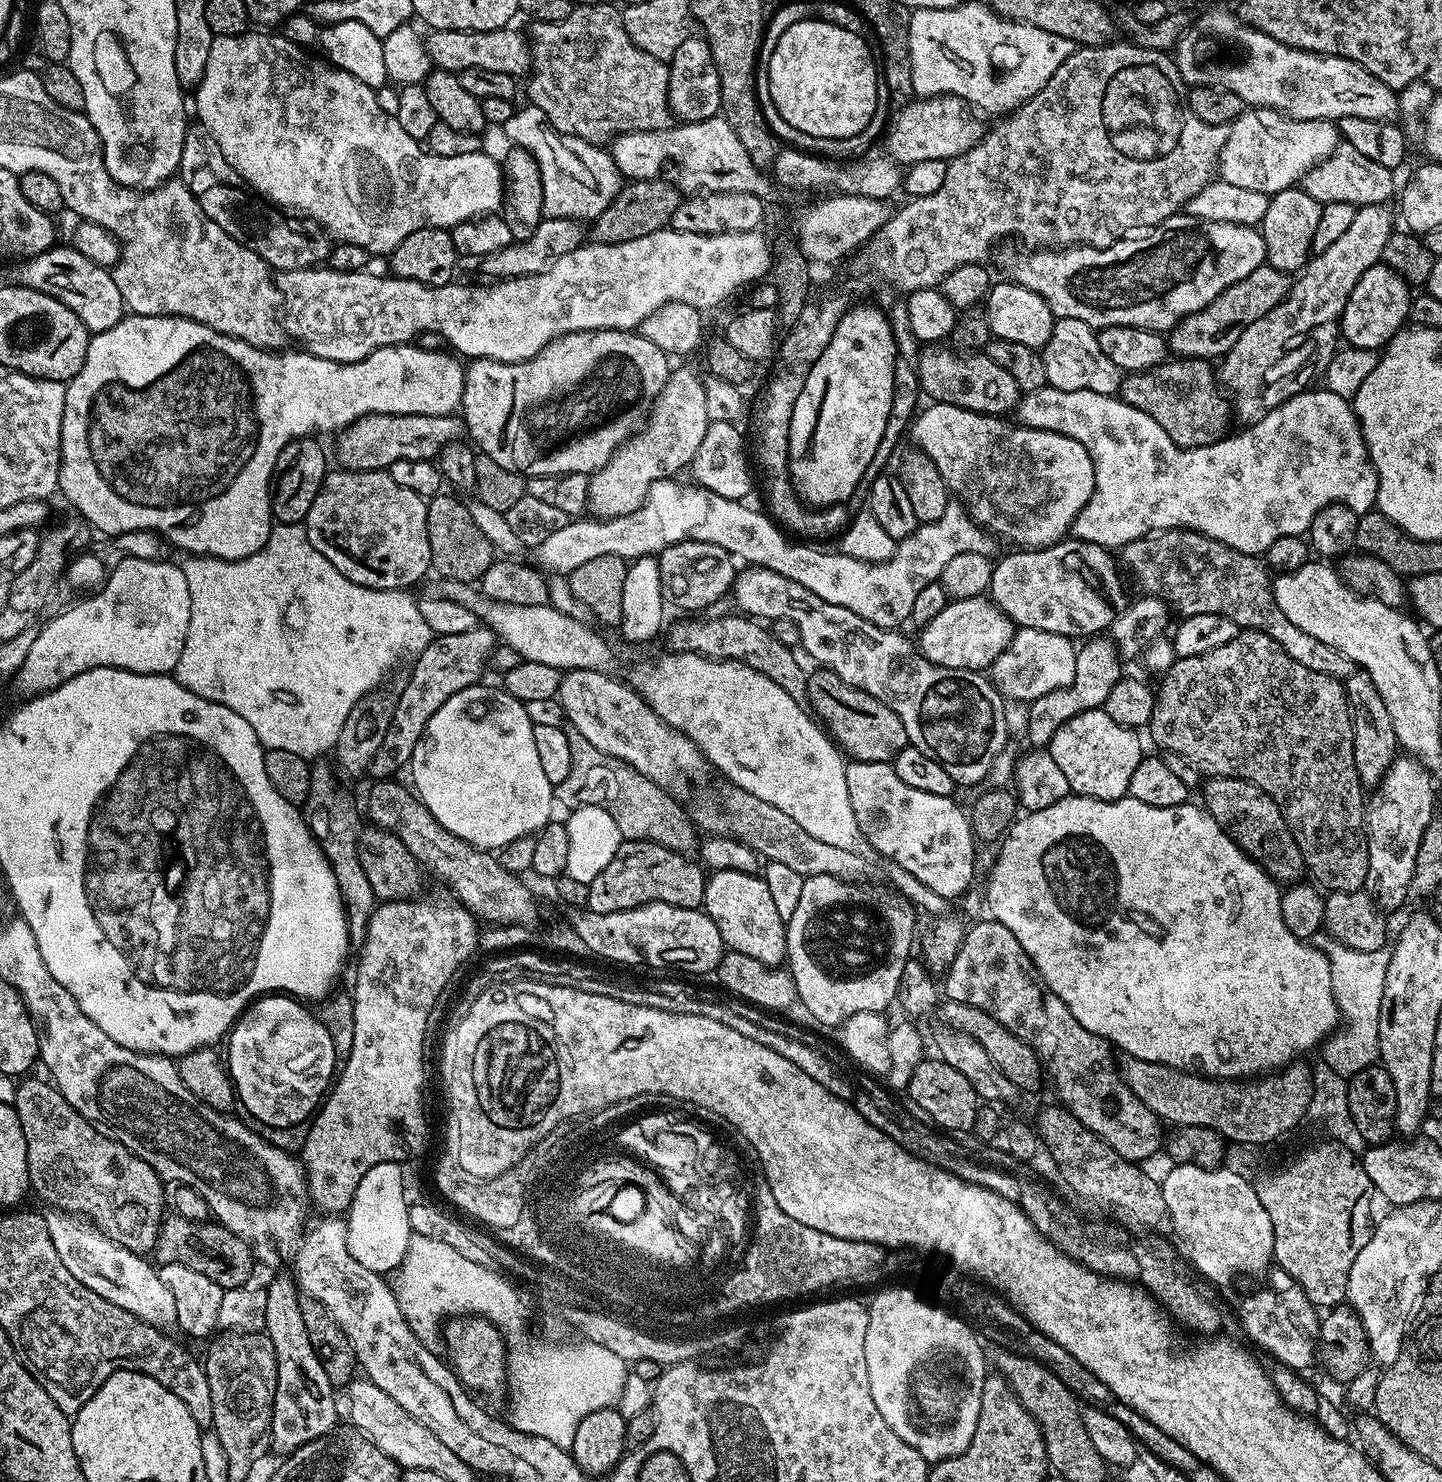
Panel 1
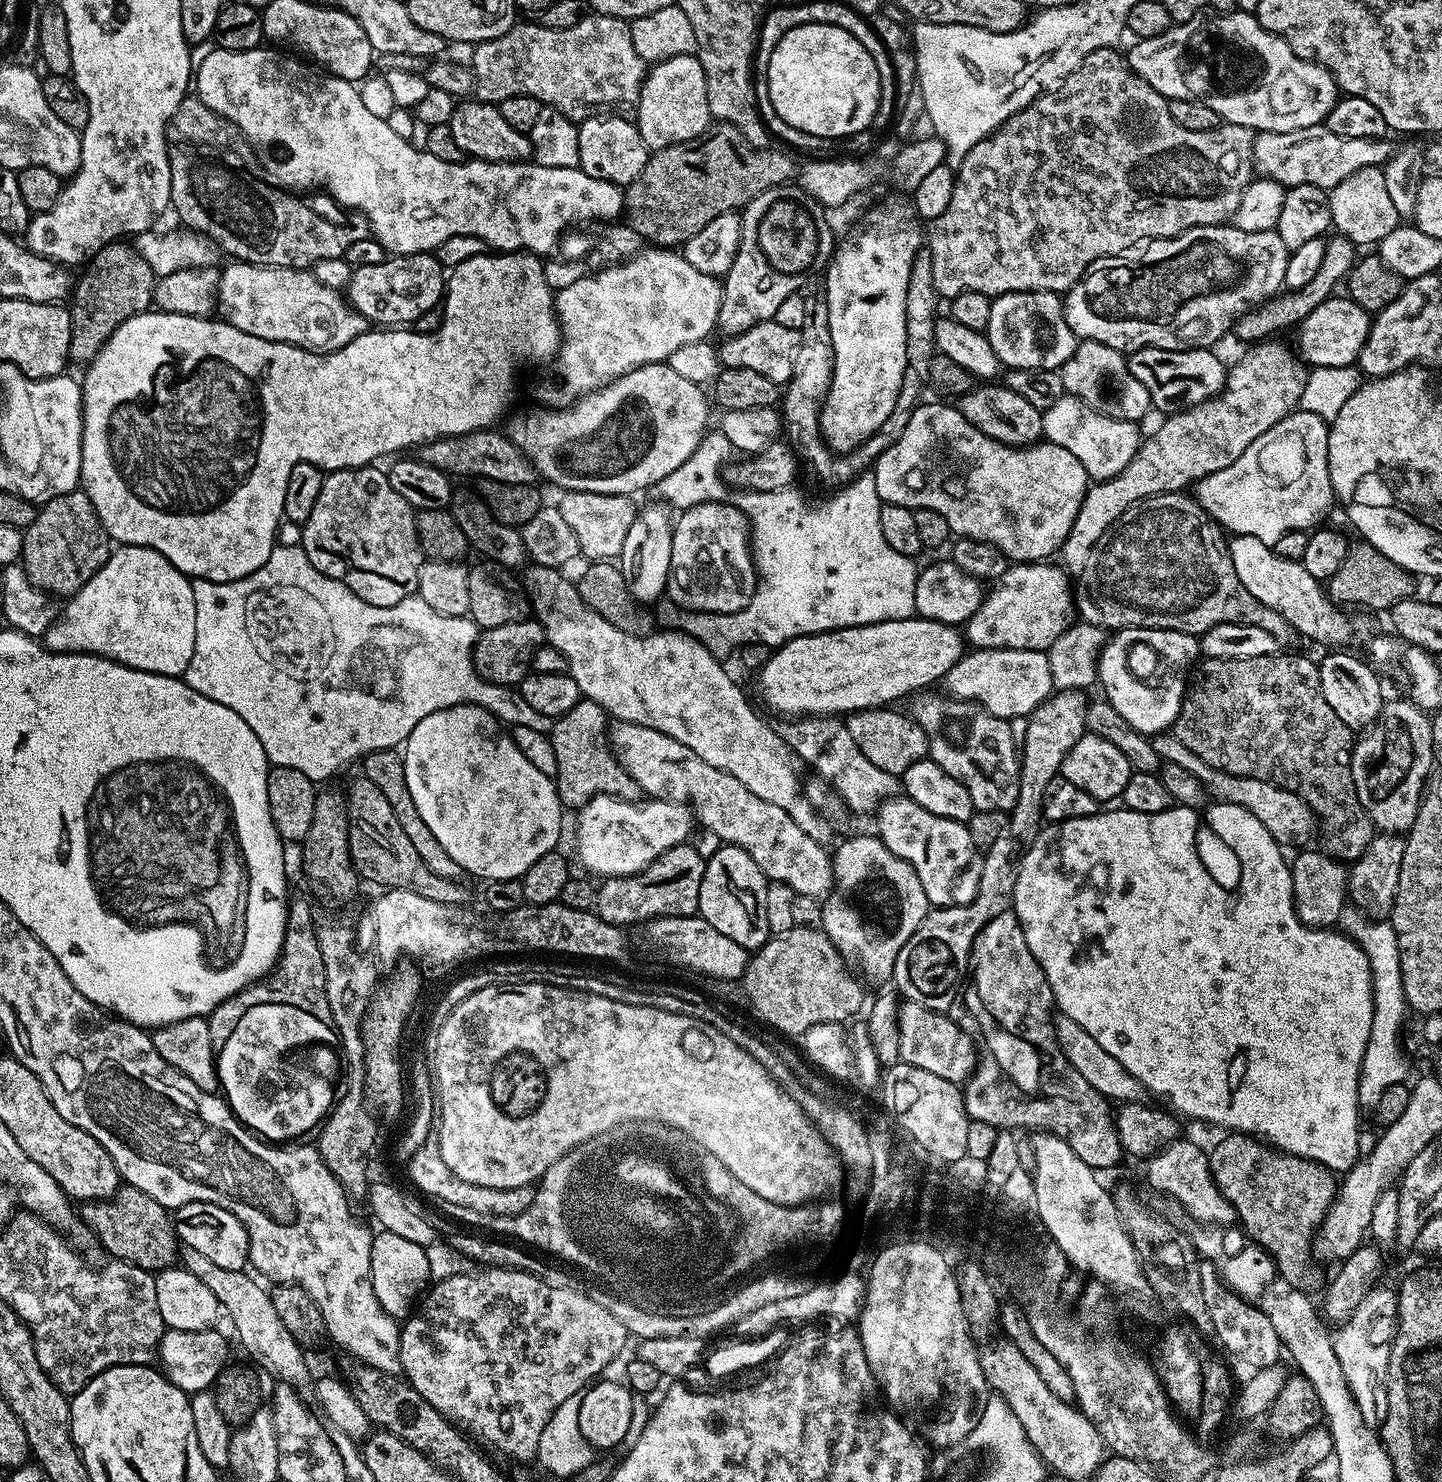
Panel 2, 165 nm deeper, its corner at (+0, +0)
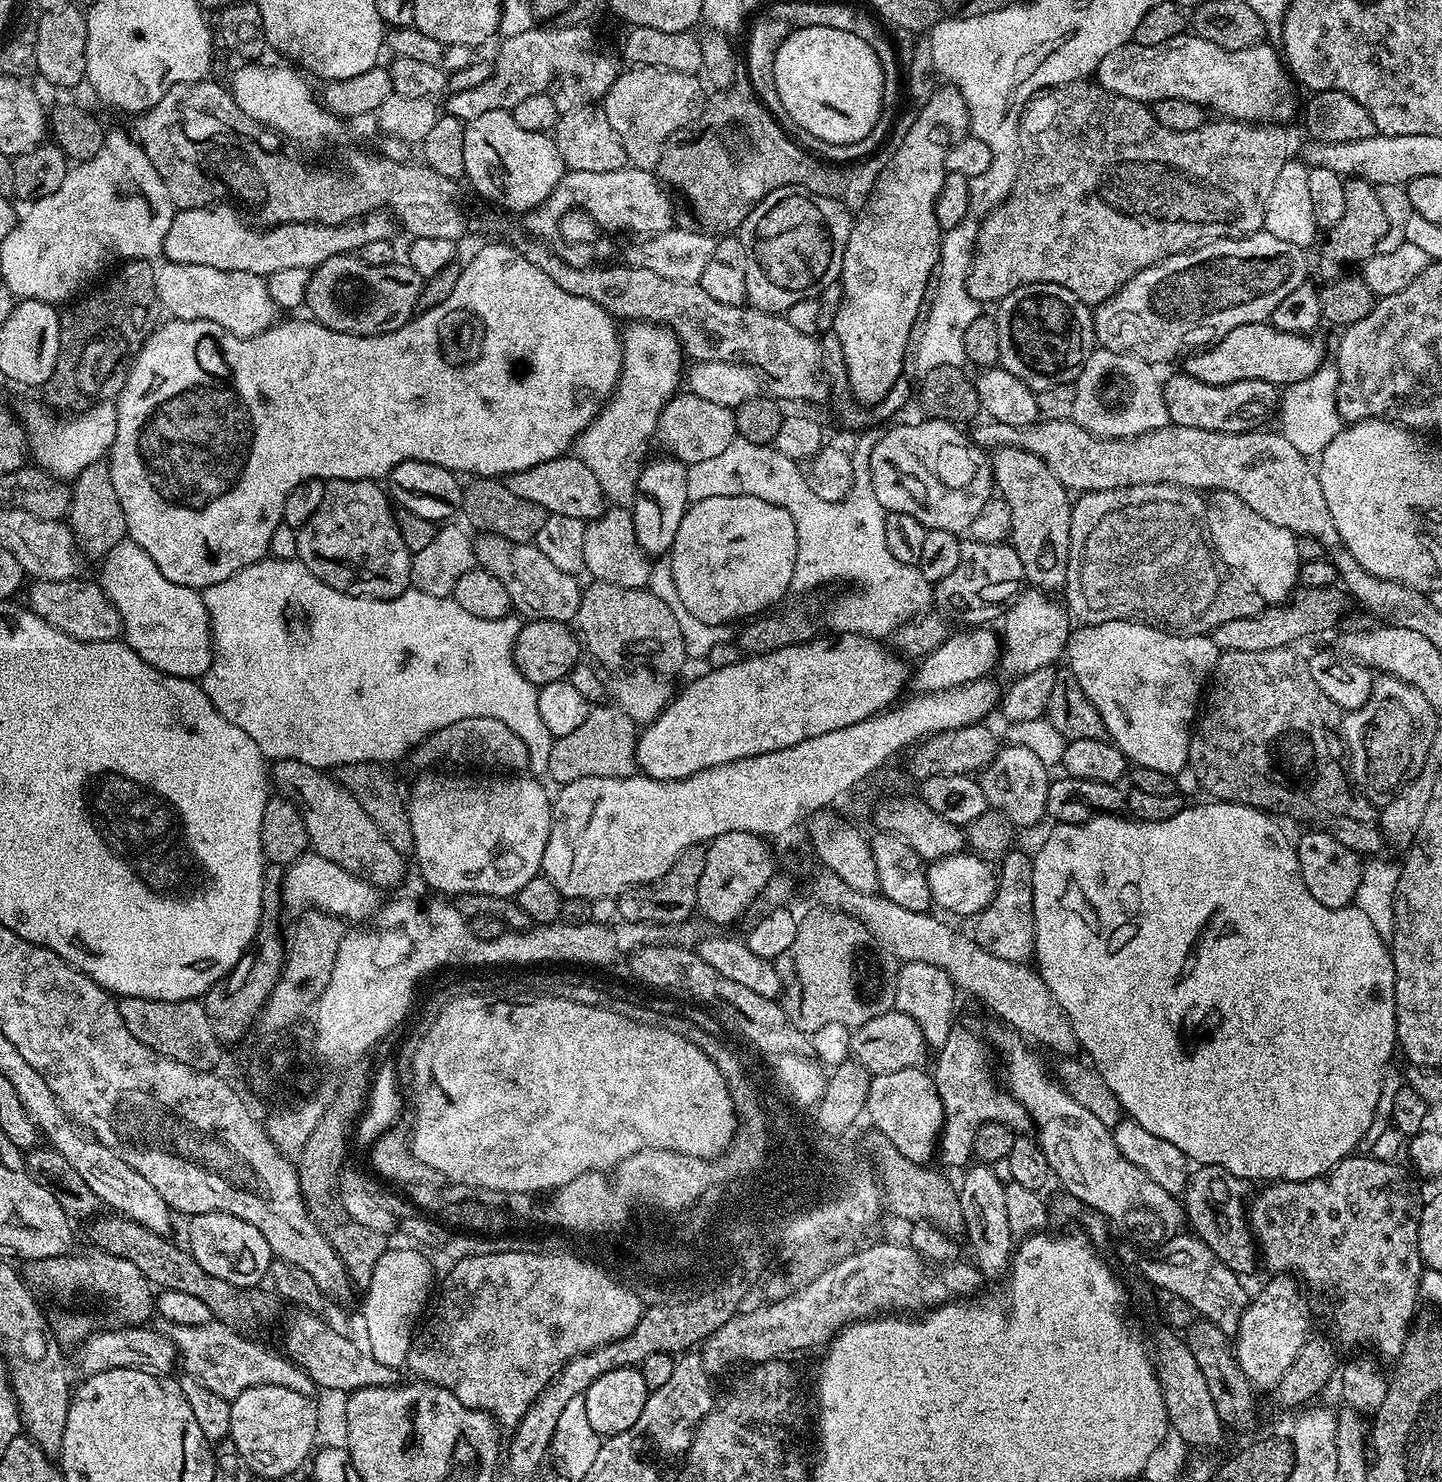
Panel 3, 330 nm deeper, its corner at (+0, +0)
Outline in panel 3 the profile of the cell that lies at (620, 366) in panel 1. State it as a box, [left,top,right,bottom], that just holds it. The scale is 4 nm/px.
[655,390,737,464]

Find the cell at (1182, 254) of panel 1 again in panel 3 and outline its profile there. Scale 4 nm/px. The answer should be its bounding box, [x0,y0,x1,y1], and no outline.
[1092,230,1308,366]

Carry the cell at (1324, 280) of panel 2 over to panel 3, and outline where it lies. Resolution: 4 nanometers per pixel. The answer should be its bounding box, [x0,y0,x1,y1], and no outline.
[1319,178,1388,281]

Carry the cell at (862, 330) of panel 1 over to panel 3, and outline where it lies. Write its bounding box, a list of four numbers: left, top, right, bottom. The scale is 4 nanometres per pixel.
[834,82,970,406]

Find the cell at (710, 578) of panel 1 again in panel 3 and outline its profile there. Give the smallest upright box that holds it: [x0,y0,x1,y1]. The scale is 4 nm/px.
[670,496,798,626]

